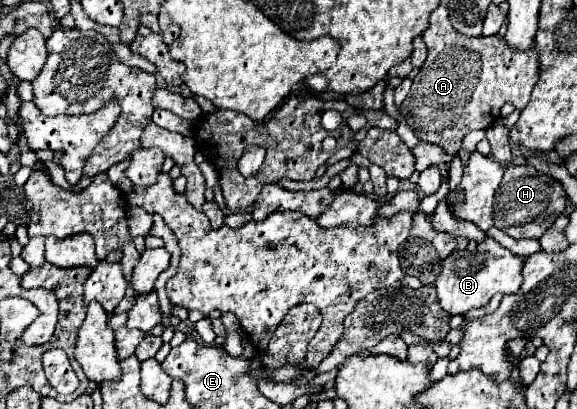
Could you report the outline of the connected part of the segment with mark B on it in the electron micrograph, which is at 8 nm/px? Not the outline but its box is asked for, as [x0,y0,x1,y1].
[435,236,523,314]

